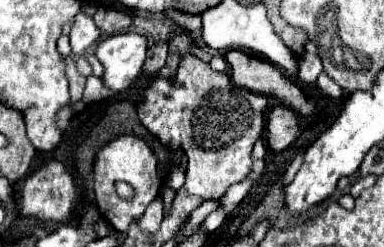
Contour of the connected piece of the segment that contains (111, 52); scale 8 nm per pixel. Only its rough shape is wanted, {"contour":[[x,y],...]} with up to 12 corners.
{"contour":[[118,33],[96,57],[104,87],[128,89],[142,71],[146,37]]}

